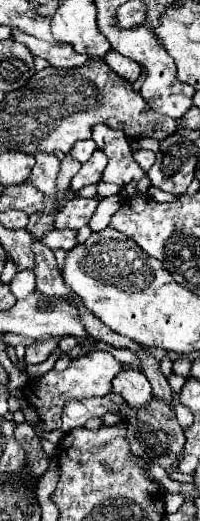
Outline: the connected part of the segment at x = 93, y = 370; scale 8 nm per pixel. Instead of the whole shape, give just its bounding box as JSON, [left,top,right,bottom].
[25,351,123,431]

